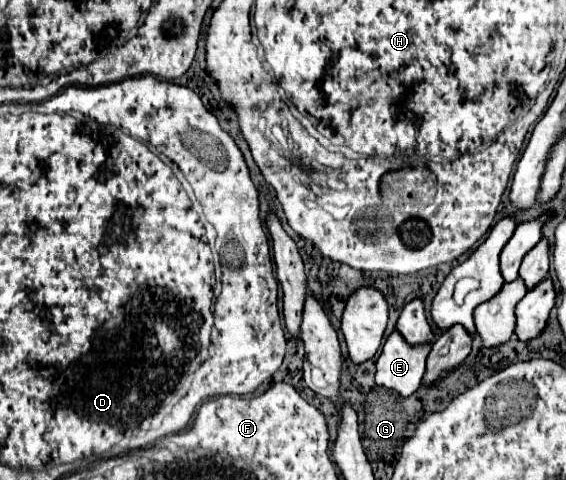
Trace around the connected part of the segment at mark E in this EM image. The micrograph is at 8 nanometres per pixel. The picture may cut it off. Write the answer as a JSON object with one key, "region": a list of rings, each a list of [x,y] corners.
{"region":[[[394,331],[376,361],[376,385],[396,391],[400,397],[410,397],[418,391],[426,371],[430,347],[408,347]]]}

